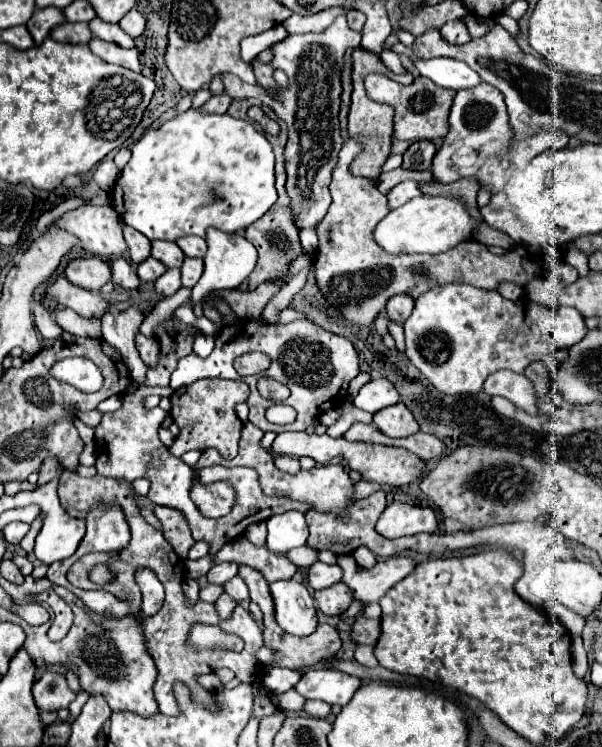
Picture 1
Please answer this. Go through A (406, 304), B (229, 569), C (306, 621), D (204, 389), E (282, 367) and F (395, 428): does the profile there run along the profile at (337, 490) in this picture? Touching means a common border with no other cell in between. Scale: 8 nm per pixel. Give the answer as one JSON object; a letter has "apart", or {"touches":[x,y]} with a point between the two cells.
{"A":"apart","B":"apart","C":"apart","D":{"touches":[221,454]},"E":{"touches":[256,426]},"F":"apart"}

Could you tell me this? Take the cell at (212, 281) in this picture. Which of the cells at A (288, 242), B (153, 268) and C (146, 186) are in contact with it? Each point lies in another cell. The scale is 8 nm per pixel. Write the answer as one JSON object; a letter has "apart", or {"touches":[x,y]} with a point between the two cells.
{"A":{"touches":[256,253]},"B":"apart","C":{"touches":[221,231]}}

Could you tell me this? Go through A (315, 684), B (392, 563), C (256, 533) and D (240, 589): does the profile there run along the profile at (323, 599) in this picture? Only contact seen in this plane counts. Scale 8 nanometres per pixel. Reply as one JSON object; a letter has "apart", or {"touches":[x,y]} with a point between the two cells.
{"A":"apart","B":{"touches":[348,588]},"C":"apart","D":"apart"}

